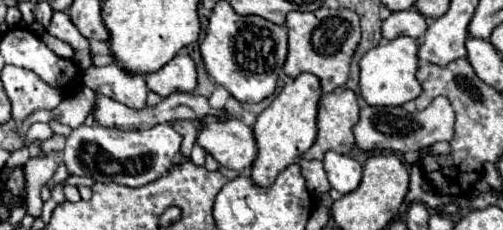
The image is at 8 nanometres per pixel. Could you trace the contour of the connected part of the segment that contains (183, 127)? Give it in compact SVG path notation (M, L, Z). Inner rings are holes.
M174 121L174 125L172 125L182 137L184 137L184 141L182 141L182 149L180 149L180 153L182 155L190 155L190 151L192 151L192 145L196 143L196 127L194 127L194 123L192 121Z

